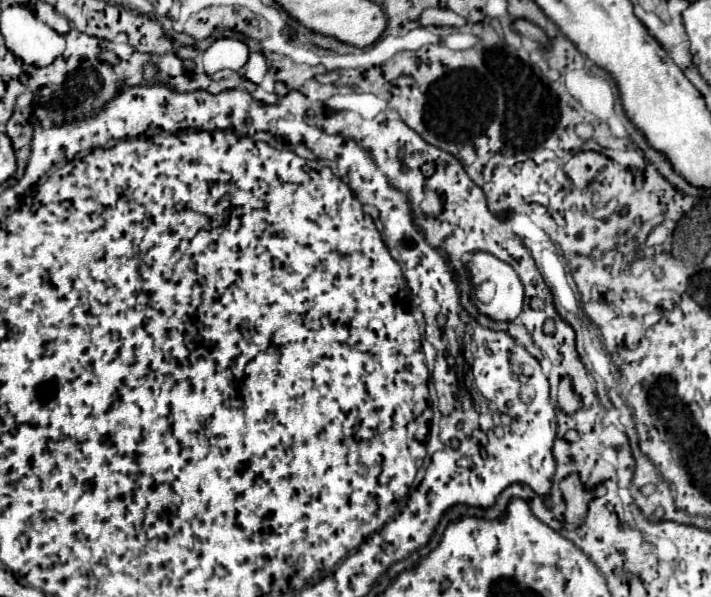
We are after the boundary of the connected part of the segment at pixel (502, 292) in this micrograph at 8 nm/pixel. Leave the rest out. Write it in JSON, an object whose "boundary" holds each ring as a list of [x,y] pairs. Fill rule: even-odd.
{"boundary":[[[474,251],[466,263],[470,273],[470,285],[482,281],[496,283],[496,295],[490,303],[478,303],[478,311],[494,321],[514,321],[524,307],[524,287],[516,271],[484,251]]]}

